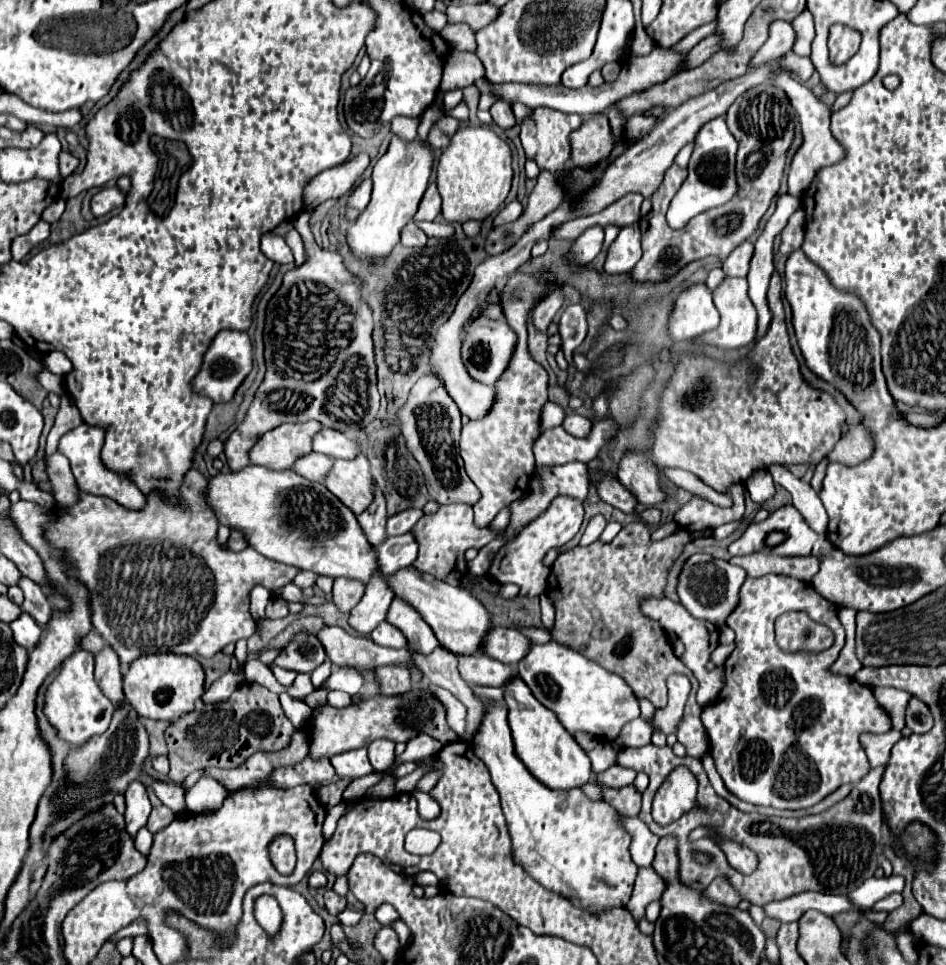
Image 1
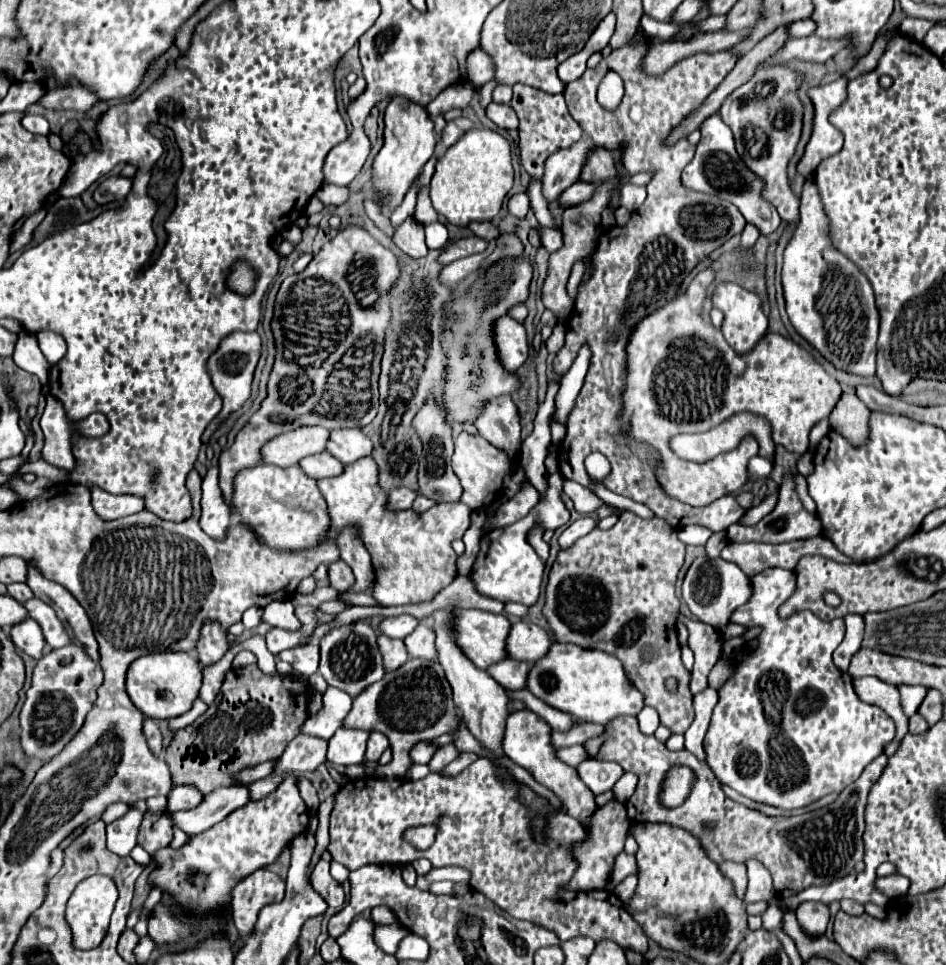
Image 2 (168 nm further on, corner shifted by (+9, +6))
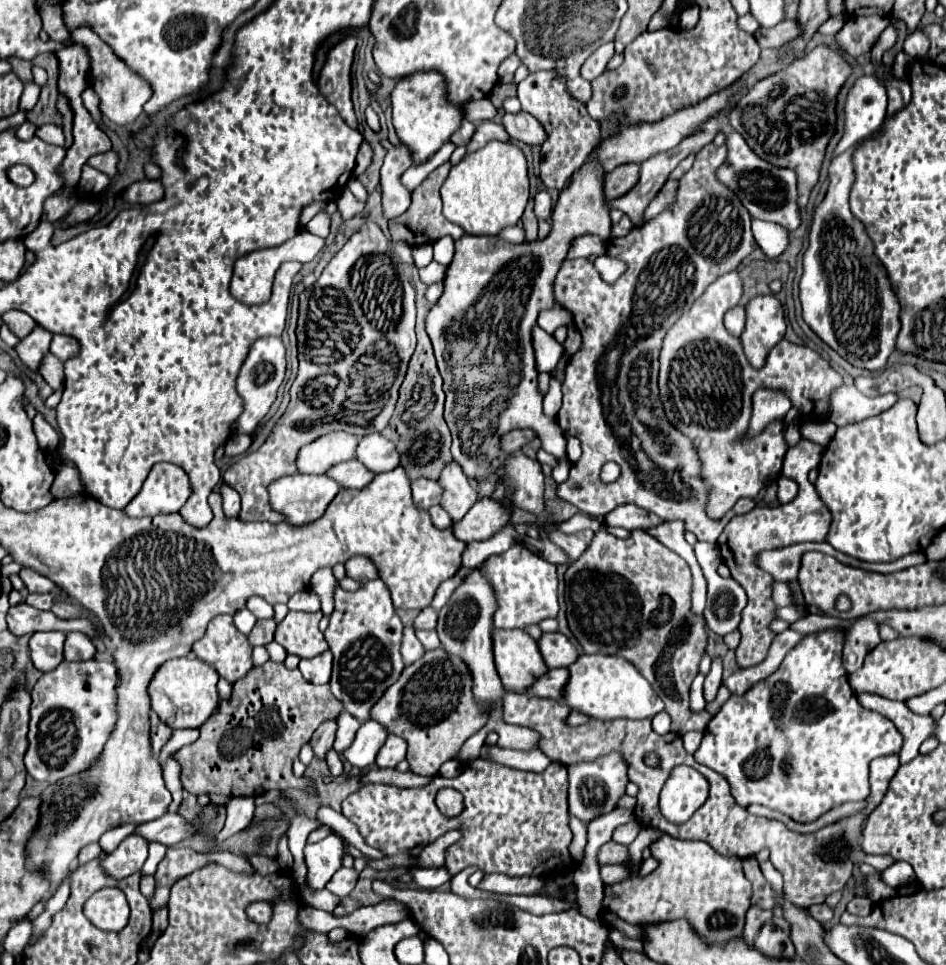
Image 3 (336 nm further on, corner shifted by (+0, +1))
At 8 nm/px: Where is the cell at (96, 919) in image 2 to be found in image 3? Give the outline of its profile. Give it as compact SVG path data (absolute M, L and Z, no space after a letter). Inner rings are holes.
M101 889L85 903L85 915L99 929L121 931L127 925L129 905L119 889Z

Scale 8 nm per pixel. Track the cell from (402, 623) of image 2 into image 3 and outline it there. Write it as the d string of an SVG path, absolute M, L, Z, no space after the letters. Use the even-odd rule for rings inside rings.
M427 607L427 609L423 609L421 613L419 613L419 617L415 619L415 629L435 629L435 625L437 625L437 615L439 615L439 611L437 609L433 609L433 607Z

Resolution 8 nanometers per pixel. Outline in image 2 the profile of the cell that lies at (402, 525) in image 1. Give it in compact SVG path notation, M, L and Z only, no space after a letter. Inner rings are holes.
M392 490L388 494L388 506L386 508L394 510L394 512L410 510L414 498L416 498L416 492L412 492L412 490Z

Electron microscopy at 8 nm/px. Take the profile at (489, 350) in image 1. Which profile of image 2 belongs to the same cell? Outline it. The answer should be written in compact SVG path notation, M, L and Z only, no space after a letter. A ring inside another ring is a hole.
M500 316L492 324L492 342L498 350L498 362L506 372L514 372L518 366L524 364L528 356L526 344L526 330L520 322L512 320L510 316Z

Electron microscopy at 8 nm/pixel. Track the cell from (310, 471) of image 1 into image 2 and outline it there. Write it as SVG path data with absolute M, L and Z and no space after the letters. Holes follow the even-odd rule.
M320 452L320 454L314 454L314 456L306 456L298 462L298 466L314 480L318 478L330 478L334 474L340 474L344 464L338 462L334 456L330 456L328 452Z

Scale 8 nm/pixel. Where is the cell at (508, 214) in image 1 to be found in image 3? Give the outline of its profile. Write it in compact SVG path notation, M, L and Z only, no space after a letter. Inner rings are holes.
M539 191L535 195L535 215L539 219L547 219L551 215L551 207L553 207L553 199L547 191Z

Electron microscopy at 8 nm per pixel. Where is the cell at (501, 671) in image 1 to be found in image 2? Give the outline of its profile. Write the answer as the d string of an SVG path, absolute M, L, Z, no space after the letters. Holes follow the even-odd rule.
M504 658L488 666L488 674L506 690L520 690L526 686L526 670L530 670L530 662L518 662L512 658Z

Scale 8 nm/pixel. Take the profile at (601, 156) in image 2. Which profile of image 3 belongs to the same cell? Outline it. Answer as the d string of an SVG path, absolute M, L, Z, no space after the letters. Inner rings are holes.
M623 165L605 175L605 197L619 199L639 181L639 165Z

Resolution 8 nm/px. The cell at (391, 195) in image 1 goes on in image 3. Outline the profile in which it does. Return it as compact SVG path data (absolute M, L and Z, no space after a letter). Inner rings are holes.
M417 71L397 81L393 93L393 125L403 145L407 145L413 153L413 161L421 163L429 159L449 137L461 127L465 119L463 105L455 105L447 99L445 77L439 71Z

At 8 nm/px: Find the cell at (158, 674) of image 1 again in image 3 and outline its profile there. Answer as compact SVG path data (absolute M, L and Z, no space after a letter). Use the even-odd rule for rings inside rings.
M195 657L167 661L151 681L151 687L149 687L151 709L171 729L197 729L211 717L211 713L219 705L217 681L219 681L217 671L209 663L199 661Z

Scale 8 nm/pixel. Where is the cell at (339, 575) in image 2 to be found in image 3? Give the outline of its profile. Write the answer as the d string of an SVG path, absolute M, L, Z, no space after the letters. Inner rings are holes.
M353 557L345 563L345 569L347 569L347 577L351 579L357 579L361 583L365 581L371 581L371 579L379 579L379 571L375 567L375 563L367 557Z

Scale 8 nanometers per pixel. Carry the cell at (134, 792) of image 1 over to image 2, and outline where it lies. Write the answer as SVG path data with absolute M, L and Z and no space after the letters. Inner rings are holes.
M134 806L118 820L106 826L108 834L108 850L118 856L128 856L130 850L136 846L136 834L138 826L142 822L142 812L138 812Z

